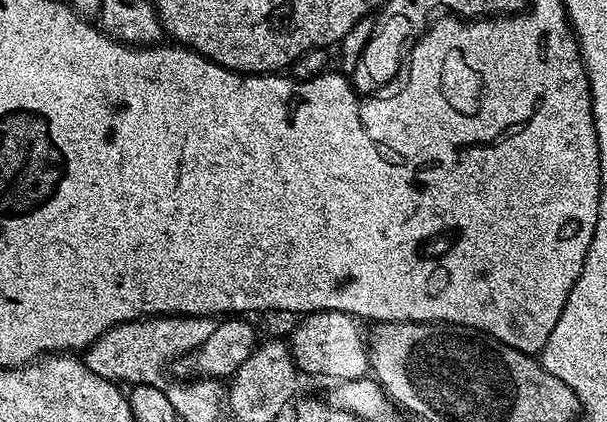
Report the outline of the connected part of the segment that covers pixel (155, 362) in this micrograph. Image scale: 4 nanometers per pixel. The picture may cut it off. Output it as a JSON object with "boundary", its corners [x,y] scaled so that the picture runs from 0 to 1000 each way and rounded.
{"boundary":[[[242,749],[236,758],[217,758],[216,763],[203,763],[196,773],[189,773],[160,803],[150,822],[138,827],[137,851],[140,863],[157,886],[163,886],[163,896],[183,900],[188,905],[201,905],[208,900],[213,915],[226,910],[254,910],[267,908],[265,889],[272,882],[272,870],[283,853],[292,853],[298,841],[323,836],[329,815],[341,810],[341,801],[348,801],[348,791],[354,791],[359,761],[348,749]]]}

